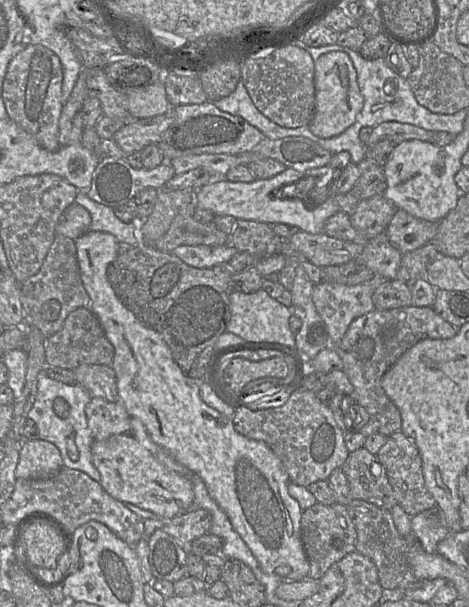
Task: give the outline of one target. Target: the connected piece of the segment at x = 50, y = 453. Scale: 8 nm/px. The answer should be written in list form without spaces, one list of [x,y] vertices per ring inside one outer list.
[[[37,439],[22,444],[16,468],[17,479],[47,479],[64,468],[59,449],[52,443]]]

